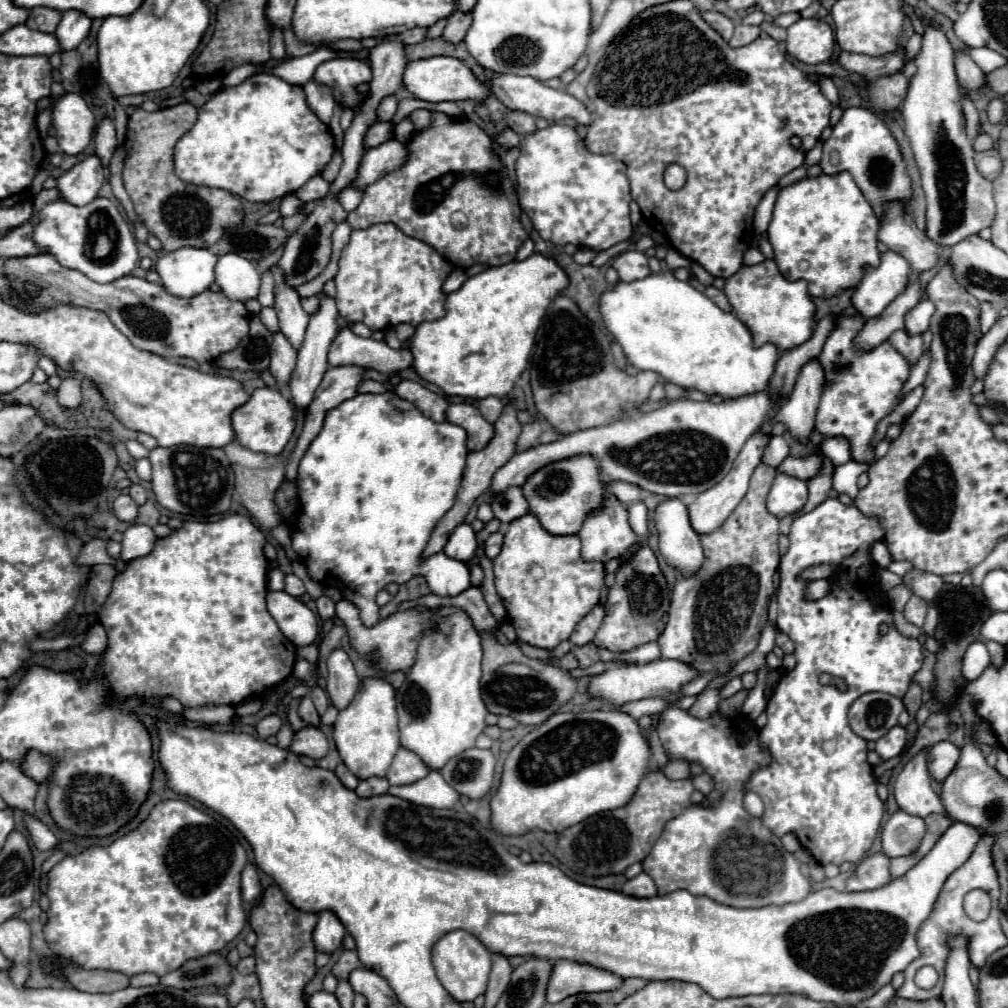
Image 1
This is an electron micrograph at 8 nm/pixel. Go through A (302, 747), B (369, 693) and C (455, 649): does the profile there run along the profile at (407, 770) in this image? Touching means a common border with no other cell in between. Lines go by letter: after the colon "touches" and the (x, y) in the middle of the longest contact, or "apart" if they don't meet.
A: apart
B: touches (391, 761)
C: touches (418, 756)

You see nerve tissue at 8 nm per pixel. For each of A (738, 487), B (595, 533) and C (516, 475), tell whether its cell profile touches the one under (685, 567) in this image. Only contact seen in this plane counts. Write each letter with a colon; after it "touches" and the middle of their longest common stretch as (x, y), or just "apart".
A: touches (689, 521)
B: apart
C: touches (673, 497)

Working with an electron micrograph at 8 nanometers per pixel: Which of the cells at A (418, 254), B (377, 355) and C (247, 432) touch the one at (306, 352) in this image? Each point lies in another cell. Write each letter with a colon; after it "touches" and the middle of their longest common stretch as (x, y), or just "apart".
A: touches (336, 306)
B: touches (328, 348)
C: touches (291, 402)

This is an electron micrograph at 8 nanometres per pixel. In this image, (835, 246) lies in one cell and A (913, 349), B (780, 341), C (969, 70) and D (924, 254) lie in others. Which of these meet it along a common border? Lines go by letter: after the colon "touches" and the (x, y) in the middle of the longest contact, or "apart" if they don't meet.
A: apart
B: touches (794, 279)
C: apart
D: touches (877, 232)

